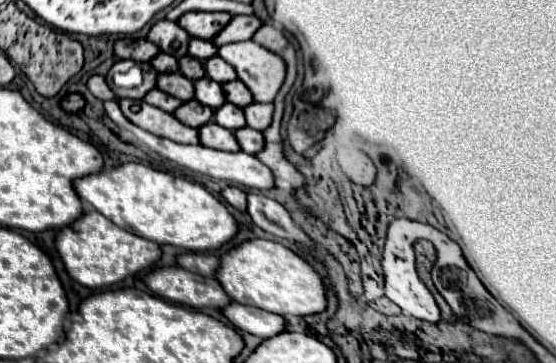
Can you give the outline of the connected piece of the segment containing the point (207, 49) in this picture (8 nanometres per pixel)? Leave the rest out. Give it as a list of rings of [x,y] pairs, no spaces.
[[[191,38],[189,40],[189,48],[187,48],[187,54],[191,54],[193,58],[197,60],[207,60],[211,56],[217,54],[217,48],[209,42],[209,40],[201,40],[201,38]]]

